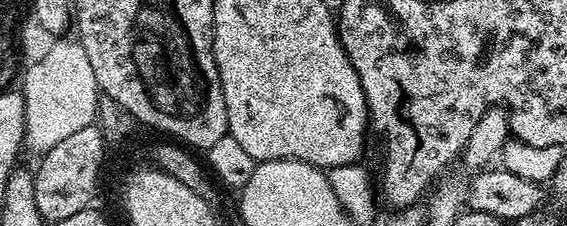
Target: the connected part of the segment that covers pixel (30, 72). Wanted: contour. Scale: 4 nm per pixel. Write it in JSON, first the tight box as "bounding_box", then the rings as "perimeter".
{"bounding_box":[21,37,98,153],"perimeter":[[[57,37],[50,52],[41,61],[28,64],[25,70],[21,92],[25,98],[25,143],[28,148],[44,153],[63,141],[63,137],[71,137],[71,133],[98,122],[97,82],[87,49],[83,49],[80,39]]]}

